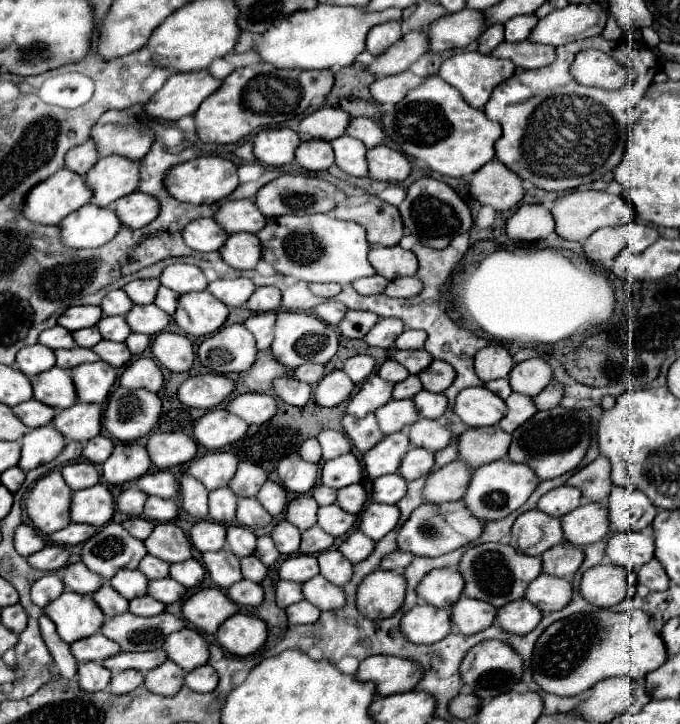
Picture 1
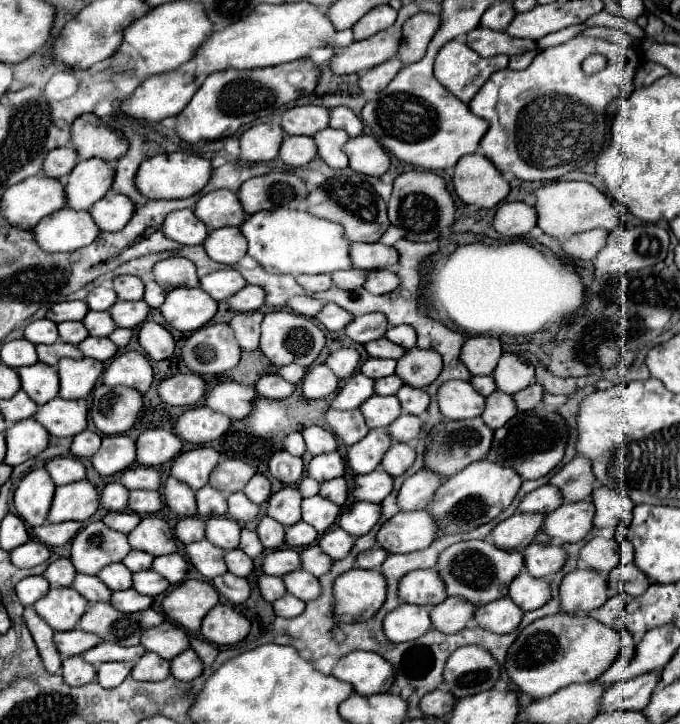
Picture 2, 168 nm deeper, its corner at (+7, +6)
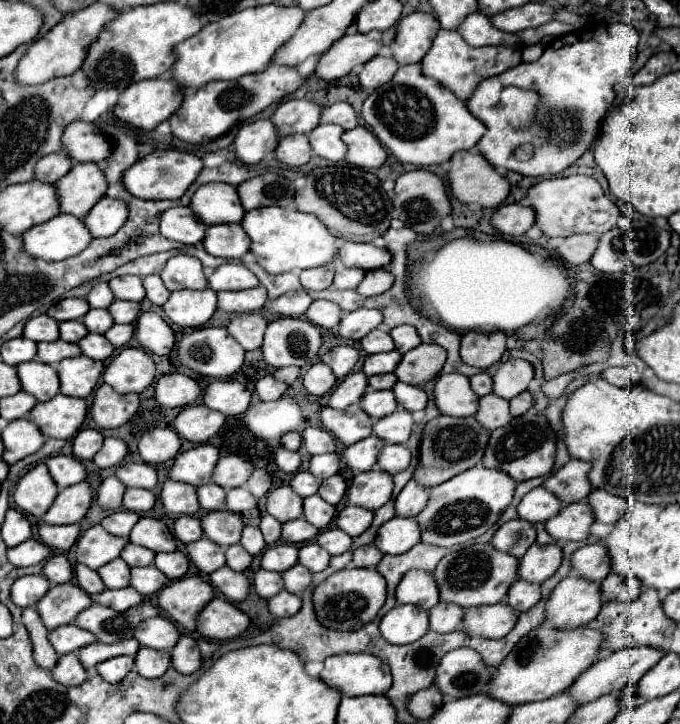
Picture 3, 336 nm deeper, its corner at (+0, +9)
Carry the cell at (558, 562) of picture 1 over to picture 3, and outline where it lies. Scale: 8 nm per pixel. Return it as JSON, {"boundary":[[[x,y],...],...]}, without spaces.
{"boundary":[[[533,544],[525,552],[525,556],[519,560],[519,578],[541,584],[557,572],[561,562],[563,562],[561,546],[557,546],[557,544],[547,544],[547,546]]]}

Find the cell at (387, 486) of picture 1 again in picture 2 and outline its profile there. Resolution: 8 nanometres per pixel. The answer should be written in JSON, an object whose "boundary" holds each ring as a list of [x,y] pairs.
{"boundary":[[[376,469],[368,475],[356,475],[356,485],[352,495],[356,501],[382,503],[382,499],[390,495],[390,491],[392,491],[392,477],[382,469]]]}

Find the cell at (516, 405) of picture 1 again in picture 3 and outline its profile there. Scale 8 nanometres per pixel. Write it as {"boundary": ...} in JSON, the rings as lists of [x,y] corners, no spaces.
{"boundary":[[[487,394],[479,400],[479,410],[475,414],[479,424],[487,430],[495,430],[501,426],[507,426],[511,422],[511,406],[509,400],[497,396],[497,394]]]}

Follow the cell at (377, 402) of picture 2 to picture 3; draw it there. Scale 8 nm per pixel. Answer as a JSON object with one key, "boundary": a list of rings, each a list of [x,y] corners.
{"boundary":[[[391,390],[367,392],[361,398],[361,406],[373,420],[379,420],[379,418],[385,418],[397,410],[397,400],[395,400],[395,394]]]}

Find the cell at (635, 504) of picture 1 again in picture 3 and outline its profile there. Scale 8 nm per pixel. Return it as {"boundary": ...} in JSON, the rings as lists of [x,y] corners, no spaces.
{"boundary":[[[593,490],[589,494],[589,504],[595,510],[595,518],[605,524],[617,524],[619,518],[629,510],[629,504],[625,498],[619,498],[615,494],[609,494],[607,490]]]}

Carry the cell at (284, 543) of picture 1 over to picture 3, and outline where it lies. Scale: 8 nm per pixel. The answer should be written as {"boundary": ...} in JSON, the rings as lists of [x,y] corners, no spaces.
{"boundary":[[[265,514],[265,516],[261,518],[261,524],[259,524],[259,528],[261,528],[261,532],[263,532],[263,538],[265,538],[265,542],[267,542],[269,546],[281,540],[281,522],[279,522],[279,520],[275,520],[273,516]]]}

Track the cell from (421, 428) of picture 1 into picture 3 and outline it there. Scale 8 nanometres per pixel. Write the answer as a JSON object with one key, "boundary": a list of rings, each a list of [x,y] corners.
{"boundary":[[[395,410],[395,414],[389,414],[389,418],[381,418],[373,424],[373,432],[391,444],[405,444],[411,436],[413,428],[413,416],[407,410]]]}

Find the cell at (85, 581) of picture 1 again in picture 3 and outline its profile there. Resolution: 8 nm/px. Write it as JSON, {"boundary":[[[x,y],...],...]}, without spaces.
{"boundary":[[[55,554],[47,560],[47,564],[43,568],[43,574],[51,584],[65,584],[65,582],[71,582],[73,568],[71,568],[71,564],[65,556]]]}

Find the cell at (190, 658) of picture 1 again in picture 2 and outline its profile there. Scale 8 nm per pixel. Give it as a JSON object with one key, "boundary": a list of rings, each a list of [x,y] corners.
{"boundary":[[[164,621],[152,629],[146,629],[140,637],[140,645],[144,645],[146,651],[152,651],[164,659],[172,659],[180,651],[190,647],[188,635],[184,633],[184,629],[180,629],[170,621]]]}

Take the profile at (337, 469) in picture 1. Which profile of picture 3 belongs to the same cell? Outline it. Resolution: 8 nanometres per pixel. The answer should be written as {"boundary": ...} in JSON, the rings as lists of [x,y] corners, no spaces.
{"boundary":[[[321,454],[321,456],[313,456],[311,464],[309,464],[309,472],[321,480],[335,476],[339,472],[339,456],[333,454]]]}

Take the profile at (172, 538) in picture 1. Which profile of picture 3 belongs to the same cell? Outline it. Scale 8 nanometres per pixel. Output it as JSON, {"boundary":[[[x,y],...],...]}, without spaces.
{"boundary":[[[141,518],[133,526],[129,540],[133,544],[145,546],[153,552],[175,552],[177,550],[175,538],[169,532],[167,524],[163,520],[157,520],[157,518]]]}

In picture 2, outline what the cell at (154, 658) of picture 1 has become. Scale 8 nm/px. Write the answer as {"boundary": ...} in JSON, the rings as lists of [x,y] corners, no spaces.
{"boundary":[[[100,643],[92,649],[88,649],[86,653],[82,653],[84,661],[92,663],[92,665],[100,665],[106,661],[138,661],[144,655],[144,647],[142,645],[134,645],[134,647],[122,647],[116,643]]]}

